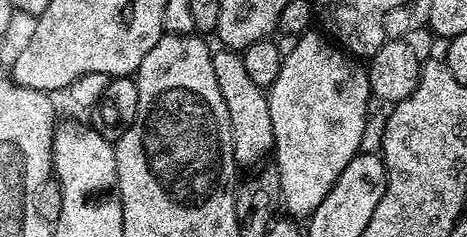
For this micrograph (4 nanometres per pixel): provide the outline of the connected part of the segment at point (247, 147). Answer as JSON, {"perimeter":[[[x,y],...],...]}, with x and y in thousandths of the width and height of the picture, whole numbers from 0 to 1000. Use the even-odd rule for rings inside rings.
{"perimeter":[[[463,203],[454,219],[458,321],[467,338],[467,388],[484,422],[484,473],[493,473],[493,557],[501,608],[501,658],[507,705],[546,705],[563,688],[565,667],[587,633],[587,519],[578,506],[578,439],[570,380],[544,354],[527,304],[516,232],[486,203]]]}

